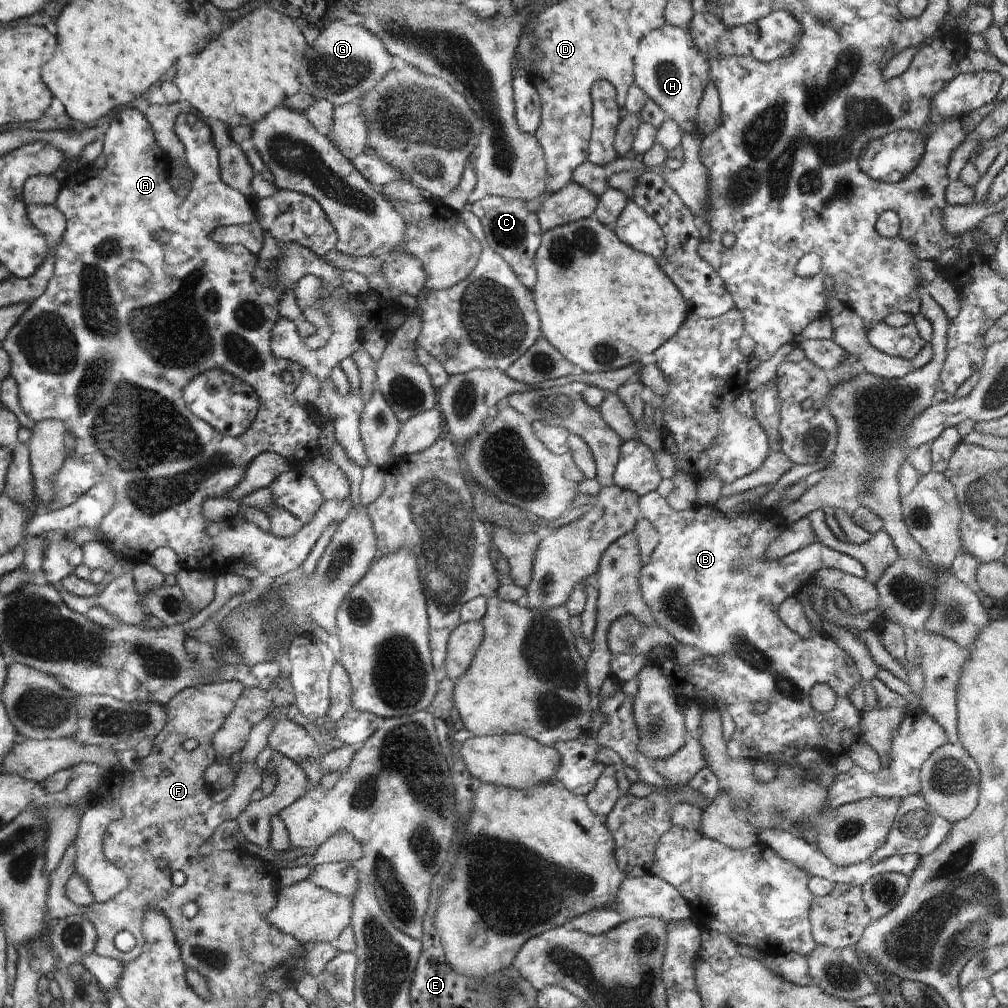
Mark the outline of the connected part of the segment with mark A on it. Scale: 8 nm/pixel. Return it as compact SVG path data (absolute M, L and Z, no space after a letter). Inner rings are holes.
M127 108L111 119L108 119L104 127L104 150L101 152L106 158L106 167L104 169L94 170L94 174L88 174L84 176L84 180L78 180L78 184L69 184L63 182L60 192L55 198L54 205L64 215L66 219L66 228L61 236L61 239L55 244L53 250L53 259L55 262L52 278L48 281L48 286L42 296L34 299L28 308L24 311L24 314L20 316L18 322L10 329L7 337L3 340L3 349L8 353L11 360L11 376L16 380L16 384L19 392L19 403L21 410L28 416L30 420L33 420L35 424L42 422L42 420L48 420L48 418L56 418L56 420L62 420L66 425L68 432L72 433L77 440L75 449L68 453L65 457L65 462L61 468L61 472L55 479L55 487L57 488L57 498L55 502L49 507L52 509L61 509L70 506L73 502L76 502L80 496L86 494L89 488L92 488L95 484L105 482L110 483L115 490L116 500L110 509L110 512L102 519L99 527L93 531L89 528L75 528L69 531L55 531L48 533L47 538L50 542L45 549L45 558L42 560L42 564L39 567L40 574L48 582L48 584L56 586L60 584L67 576L72 575L73 570L83 563L83 550L82 547L90 541L102 541L104 544L114 553L120 560L131 563L145 562L148 557L158 547L170 547L176 554L182 563L182 567L186 569L191 568L206 568L206 572L214 572L214 562L223 566L224 569L228 569L232 565L239 564L254 564L261 572L267 572L270 578L278 578L290 570L296 570L300 564L302 564L308 553L312 550L313 544L317 541L317 538L324 532L328 525L335 525L336 527L348 516L348 513L353 507L353 500L348 495L345 499L325 500L322 493L317 489L316 483L313 478L310 478L306 473L296 472L296 470L290 470L288 472L280 474L278 478L275 478L268 487L273 494L273 500L276 504L288 512L291 512L299 521L303 522L302 528L291 537L277 537L271 532L264 532L259 526L256 526L253 522L247 521L244 518L240 518L235 521L224 520L223 522L212 522L203 515L202 503L206 499L221 499L222 497L228 497L228 493L245 478L248 472L249 464L263 452L272 451L282 455L286 459L294 458L296 456L296 450L302 450L300 458L304 458L305 454L308 454L310 447L317 444L319 437L319 430L311 421L310 417L305 411L305 405L301 401L297 400L296 390L298 383L304 378L304 366L297 362L275 357L273 352L270 352L270 330L273 330L273 326L277 323L279 316L279 302L284 296L285 292L292 289L295 291L295 297L297 305L303 310L305 308L318 308L326 306L326 304L335 305L349 305L350 309L353 309L355 313L360 314L362 318L361 328L365 328L365 332L374 332L375 329L381 330L382 333L390 338L394 336L394 332L398 330L398 327L393 327L393 319L402 317L402 300L403 295L408 295L416 298L416 294L424 288L424 284L427 284L429 274L422 260L414 253L410 251L400 251L399 253L390 254L387 259L384 260L381 274L384 276L385 281L388 282L390 289L389 296L383 296L380 291L371 291L366 295L355 295L350 292L350 288L344 288L341 286L341 272L336 267L332 266L325 257L319 257L313 249L306 248L298 243L289 243L285 245L285 248L278 243L275 238L272 238L268 233L265 233L265 239L259 253L250 252L245 246L242 245L227 245L222 246L212 240L211 232L218 226L222 225L247 225L248 223L254 223L257 220L257 215L254 213L254 207L248 203L246 198L241 192L234 190L231 186L228 186L222 179L220 169L218 170L219 152L215 147L213 141L213 134L211 128L207 125L205 119L199 114L188 114L182 112L176 118L174 122L174 131L178 136L178 139L184 145L184 153L187 163L194 168L194 178L191 182L192 189L186 197L178 196L170 186L168 186L168 176L171 176L172 170L172 158L161 149L159 144L156 144L157 140L154 140L154 133L152 127L147 118L144 118L138 109ZM158 230L167 230L170 232L170 241L166 243L160 242L155 238ZM130 260L138 260L142 264L148 266L149 272L152 274L150 280L153 283L154 288L144 295L142 298L130 298L125 296L118 289L118 281L116 280L116 270L120 266L124 265ZM218 368L225 373L230 373L246 384L249 384L259 396L260 406L257 415L252 421L251 427L239 434L237 437L223 435L218 432L211 424L208 424L205 420L194 415L191 410L186 406L183 399L183 388L194 378L201 374L201 372L208 371L210 369ZM282 372L292 372L293 381L286 383L282 381Z

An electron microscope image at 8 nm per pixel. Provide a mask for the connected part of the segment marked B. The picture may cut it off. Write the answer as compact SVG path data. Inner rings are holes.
M628 439L627 441L622 441L620 447L620 456L618 462L615 466L615 471L613 474L614 484L622 487L623 489L631 490L635 492L639 498L639 507L641 510L642 517L644 517L648 522L651 522L654 525L654 528L658 531L659 541L657 547L654 548L654 552L651 554L650 562L647 562L641 568L641 573L639 574L639 583L641 586L641 592L643 593L644 602L648 605L648 608L651 610L654 620L657 622L658 627L662 627L666 632L670 633L670 636L673 636L679 643L684 643L687 645L692 645L694 648L697 648L704 656L713 656L717 658L716 668L710 668L707 662L702 659L697 659L693 665L690 665L688 668L684 669L682 666L675 664L673 661L667 662L663 659L659 662L659 670L671 684L671 690L674 691L676 697L678 696L687 696L696 702L700 709L704 712L705 710L717 710L718 701L722 702L728 712L730 712L732 720L735 722L735 729L733 735L729 738L727 742L727 751L730 757L737 757L743 759L751 759L758 761L762 756L781 753L787 755L798 755L799 757L803 756L805 750L814 750L821 754L821 758L824 759L824 762L820 762L820 772L823 772L816 779L819 780L819 783L822 784L827 789L827 796L825 806L830 809L835 809L841 806L844 806L846 803L855 803L856 801L861 801L870 797L880 797L883 799L903 799L912 795L918 795L921 792L921 780L920 780L920 769L922 763L937 749L940 748L943 744L947 743L947 734L945 730L933 719L933 716L929 714L918 712L916 716L906 717L896 732L895 737L893 738L890 748L890 756L888 763L885 765L885 769L878 771L877 773L868 772L866 769L859 767L858 765L853 765L848 772L836 774L836 766L838 766L838 756L843 753L848 752L849 746L855 741L861 741L862 738L862 726L859 725L861 719L861 712L854 708L854 705L850 700L850 693L852 693L857 688L861 688L864 684L861 674L858 672L856 663L848 656L847 652L844 652L831 638L826 636L821 636L819 633L814 637L804 640L799 634L796 634L793 630L790 630L782 619L778 616L777 608L779 604L782 604L782 601L792 594L796 594L798 586L802 582L807 582L807 579L813 576L813 573L818 572L820 569L838 569L846 574L851 574L857 576L858 578L864 579L866 576L866 571L864 566L858 562L855 558L849 557L847 554L832 550L830 547L825 547L822 543L819 543L815 540L812 544L797 550L796 552L787 554L781 559L774 559L773 561L764 560L765 550L768 548L768 545L780 536L780 533L786 528L786 522L781 516L781 508L774 506L772 507L763 507L756 512L755 516L750 516L748 511L738 512L735 517L729 519L726 514L722 514L718 508L715 506L704 506L694 502L686 512L683 511L674 511L670 508L668 501L660 494L657 493L658 485L663 479L661 477L660 471L655 463L655 454L652 450L640 441L640 439ZM742 563L745 567L743 569L738 569L737 564ZM818 683L828 684L832 690L837 694L838 700L835 704L835 707L829 713L819 713L816 712L811 707L811 688ZM763 703L765 709L761 713L756 713L756 705Z

